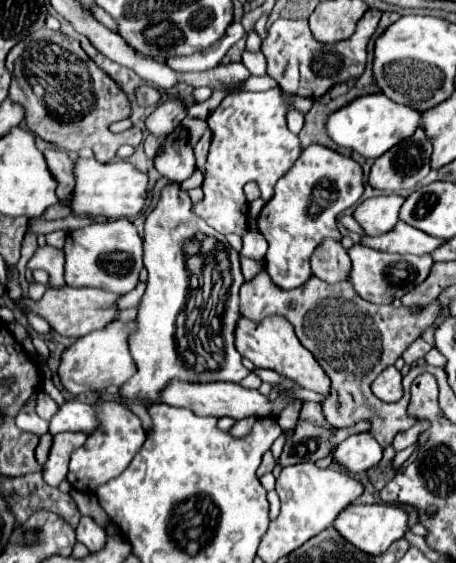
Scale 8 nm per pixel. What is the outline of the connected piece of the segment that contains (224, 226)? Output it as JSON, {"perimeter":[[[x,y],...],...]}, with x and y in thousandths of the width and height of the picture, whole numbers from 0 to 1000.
{"perimeter":[[[614,158],[575,165],[513,165],[509,176],[491,176],[452,211],[465,240],[452,286],[452,318],[443,329],[447,357],[425,361],[425,378],[474,410],[491,417],[518,414],[531,421],[544,410],[544,357],[531,332],[544,321],[557,321],[575,339],[575,353],[596,353],[605,321],[627,311],[662,275],[654,240],[636,236],[627,226],[627,190],[632,183],[623,183]]]}

